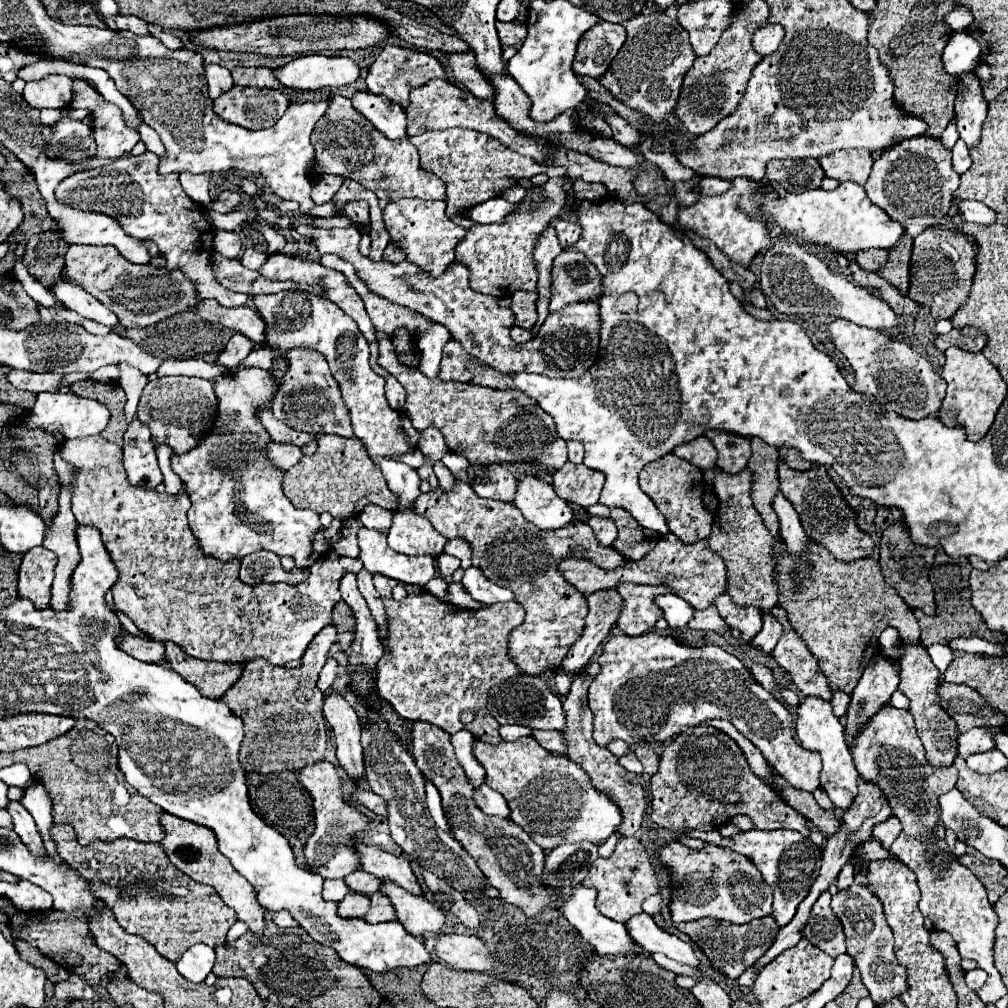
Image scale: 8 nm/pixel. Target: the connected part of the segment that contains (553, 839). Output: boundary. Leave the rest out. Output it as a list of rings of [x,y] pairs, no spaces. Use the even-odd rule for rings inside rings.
[[[520,737],[510,743],[474,743],[474,755],[486,769],[486,785],[502,793],[510,807],[510,819],[520,825],[536,845],[552,851],[562,843],[602,843],[622,821],[622,813],[608,795],[590,785],[580,765],[562,755],[550,755],[534,737]]]

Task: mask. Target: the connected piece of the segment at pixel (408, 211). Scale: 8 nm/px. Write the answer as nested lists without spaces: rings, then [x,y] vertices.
[[[398,199],[384,207],[384,225],[390,233],[390,241],[396,243],[404,255],[406,261],[416,263],[422,271],[436,277],[442,275],[444,269],[454,261],[454,249],[464,239],[466,229],[454,225],[446,213],[444,201],[424,201],[424,199]]]

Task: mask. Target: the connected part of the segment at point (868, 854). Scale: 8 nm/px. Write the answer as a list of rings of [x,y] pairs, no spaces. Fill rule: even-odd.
[[[874,839],[864,843],[861,852],[857,854],[862,857],[864,864],[867,864],[868,861],[874,861],[874,859],[892,859],[892,857],[894,857],[888,849],[884,849],[884,847],[882,847],[880,843],[876,843]]]

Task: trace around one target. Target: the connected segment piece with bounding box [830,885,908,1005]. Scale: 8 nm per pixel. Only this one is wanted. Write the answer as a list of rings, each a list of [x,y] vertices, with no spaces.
[[[852,885],[848,891],[838,891],[832,895],[832,911],[840,919],[846,933],[846,953],[854,959],[854,965],[860,969],[862,983],[866,985],[872,1001],[876,1005],[890,1001],[892,997],[902,995],[906,985],[906,969],[896,963],[894,957],[894,937],[886,923],[884,909],[878,903],[876,895],[868,891],[866,885]]]

